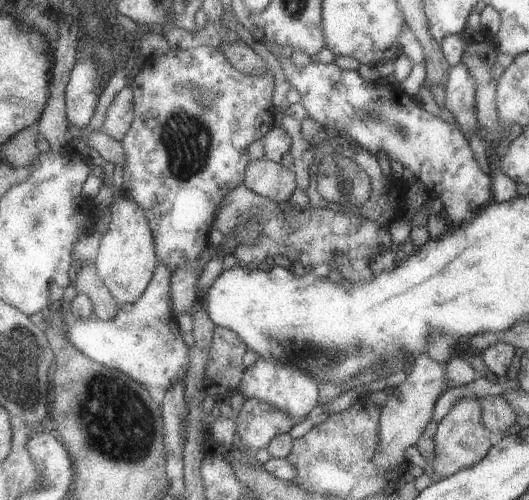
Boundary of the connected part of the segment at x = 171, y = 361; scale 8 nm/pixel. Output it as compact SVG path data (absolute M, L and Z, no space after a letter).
M159 263L145 294L135 304L122 304L118 315L110 321L99 318L83 319L68 313L66 329L69 340L83 354L90 356L93 360L103 363L112 369L120 370L132 376L136 381L144 384L155 394L169 390L179 380L185 382L190 369L190 348L183 340L178 317L174 313L173 300L171 298L173 269L169 265Z

